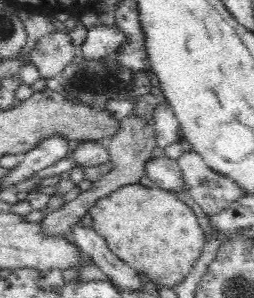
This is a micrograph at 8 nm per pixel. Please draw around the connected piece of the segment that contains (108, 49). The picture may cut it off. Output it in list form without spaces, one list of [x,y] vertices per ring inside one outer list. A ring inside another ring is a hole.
[[[92,19],[87,21],[87,34],[82,44],[82,58],[98,59],[120,51],[128,43],[128,34],[115,26],[105,26]]]

